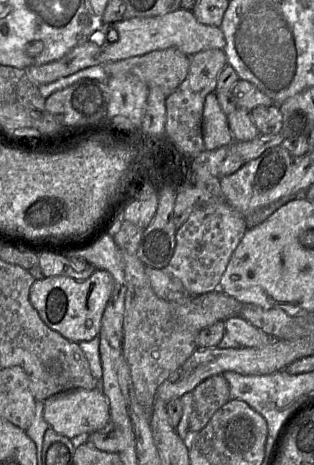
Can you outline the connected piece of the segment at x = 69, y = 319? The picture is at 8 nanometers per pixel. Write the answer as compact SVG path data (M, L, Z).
M97 270L86 280L78 281L68 276L51 276L35 280L30 288L30 302L43 322L63 337L73 342L90 341L101 330L102 316L113 291L113 277L105 270Z

